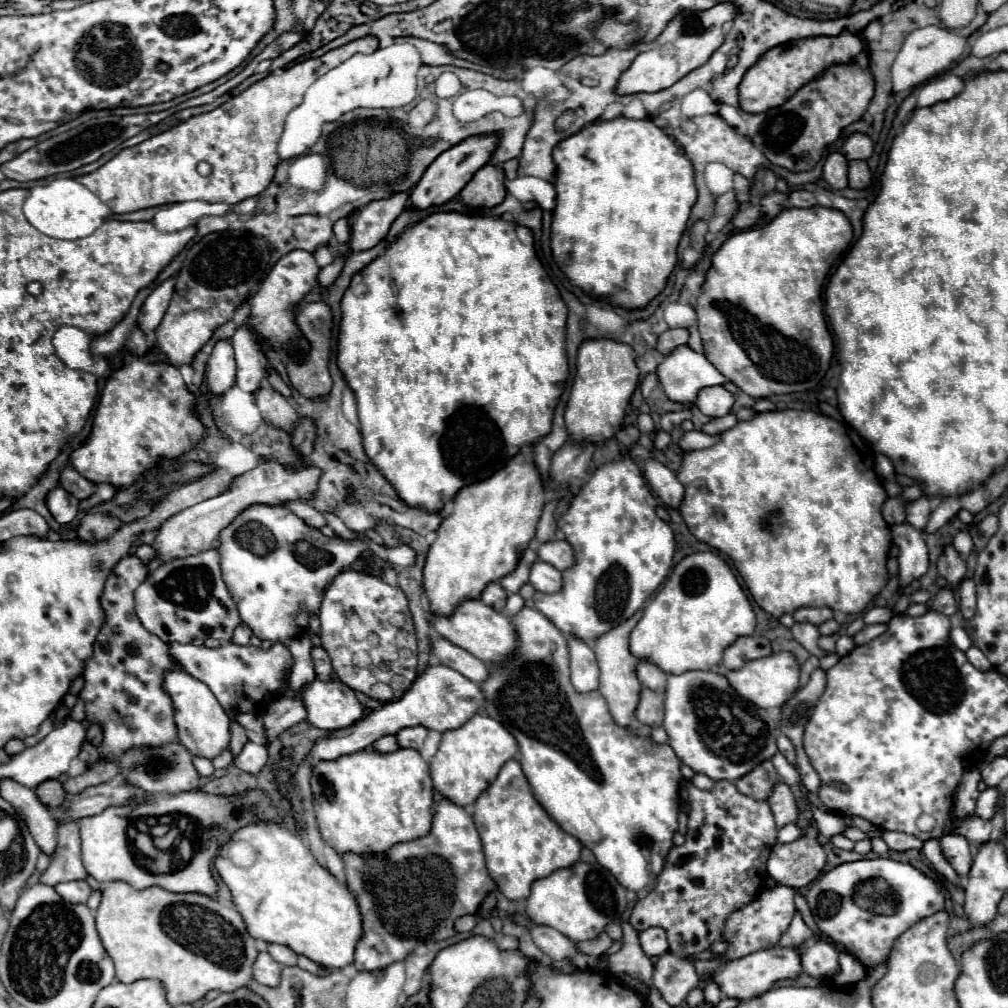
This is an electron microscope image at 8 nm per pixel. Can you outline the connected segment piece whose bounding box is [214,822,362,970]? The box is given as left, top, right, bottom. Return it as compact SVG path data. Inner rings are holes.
M272 822L252 824L234 834L238 840L246 840L254 846L258 852L256 866L252 868L240 868L232 864L228 858L218 856L216 858L216 872L224 880L224 884L230 888L234 904L238 912L242 914L248 934L260 940L266 940L270 944L284 944L290 946L296 954L302 954L310 958L316 964L324 964L326 968L340 970L354 962L354 946L358 944L358 938L362 938L362 916L356 904L356 898L350 894L348 886L344 882L338 882L336 876L332 876L326 868L322 868L310 848L304 844L300 836L290 834L286 828L276 826Z

